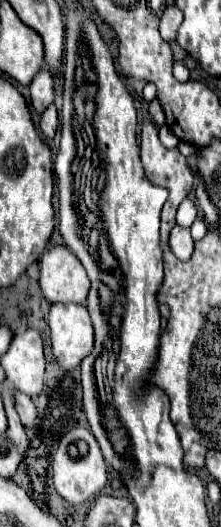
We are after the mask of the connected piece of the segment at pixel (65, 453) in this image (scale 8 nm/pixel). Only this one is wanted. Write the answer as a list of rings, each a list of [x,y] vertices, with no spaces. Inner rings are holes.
[[[77,426],[61,438],[59,448],[53,456],[53,484],[57,494],[73,506],[95,498],[99,490],[107,484],[107,466],[103,462],[103,454],[95,436],[87,428]]]

